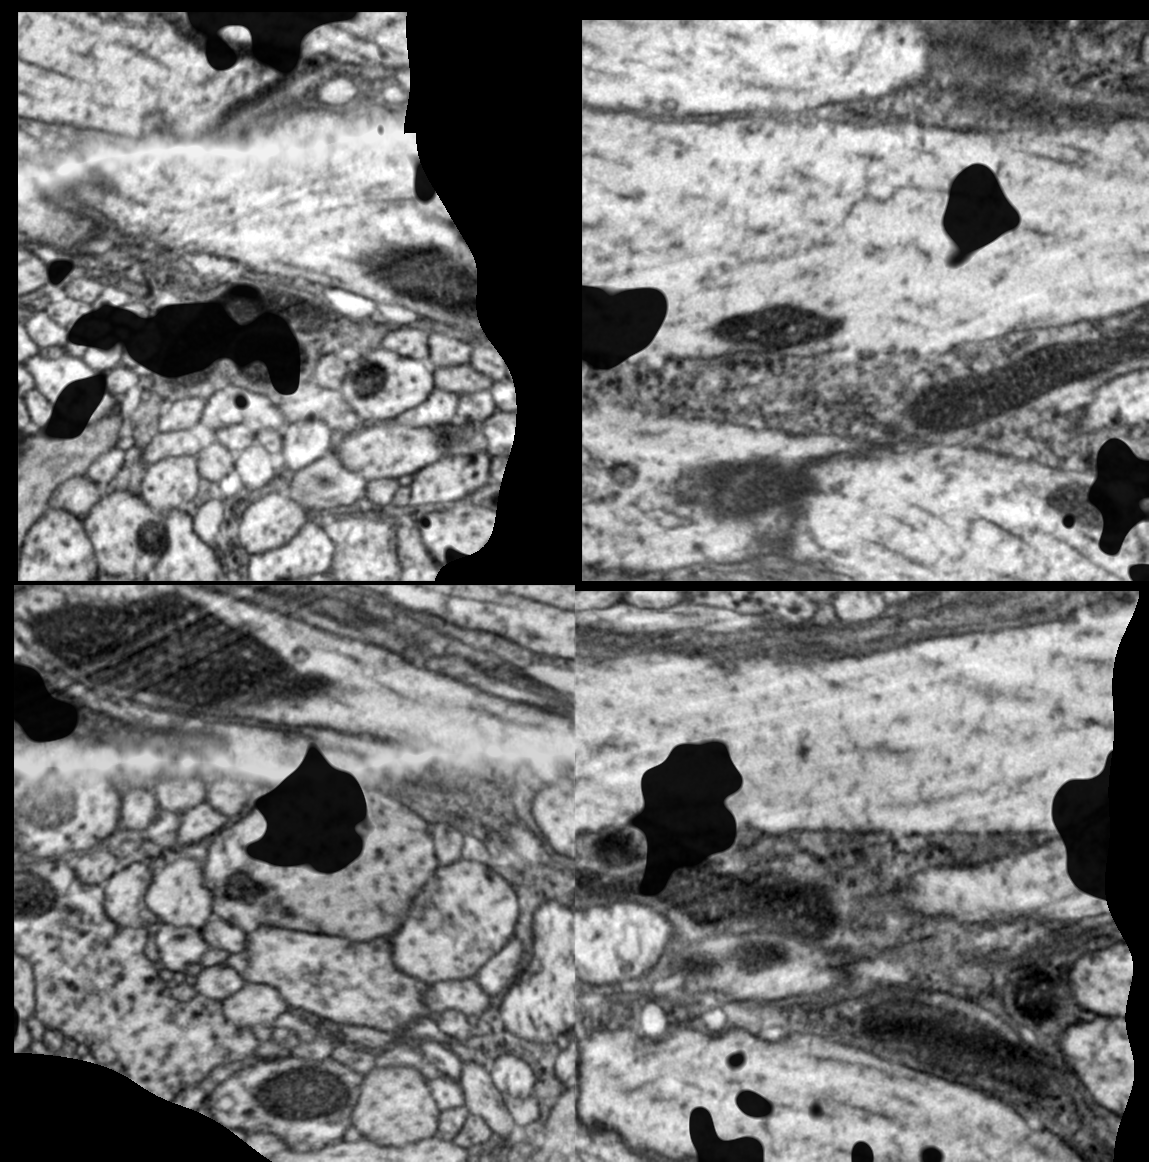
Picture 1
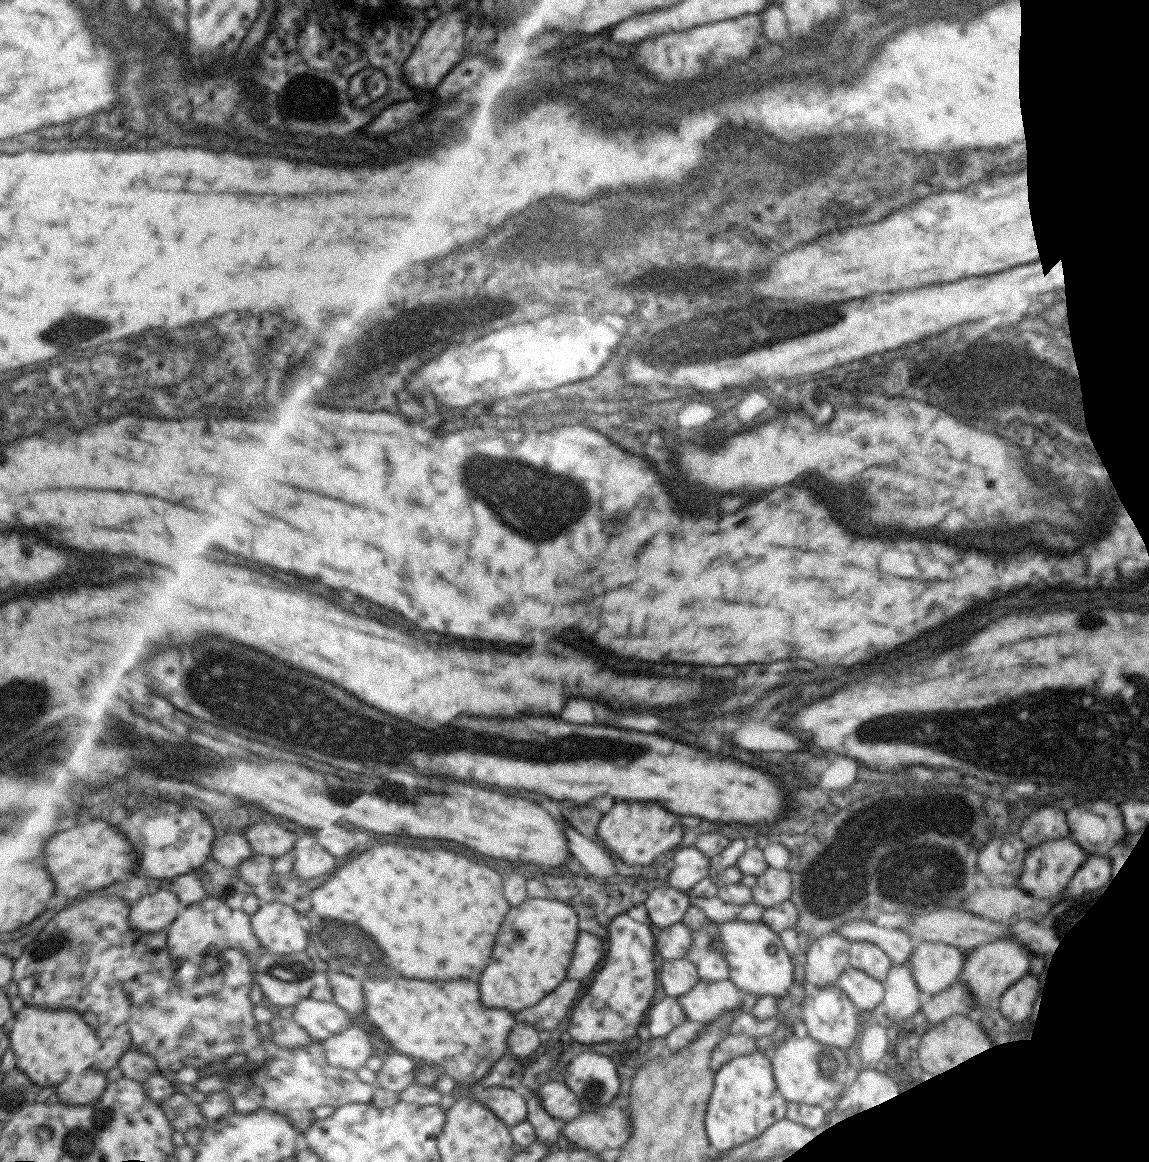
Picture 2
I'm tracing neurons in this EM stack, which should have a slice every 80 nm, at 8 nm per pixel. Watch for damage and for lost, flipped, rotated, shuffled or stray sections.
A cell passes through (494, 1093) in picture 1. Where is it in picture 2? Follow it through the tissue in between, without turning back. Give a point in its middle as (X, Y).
(608, 1128)

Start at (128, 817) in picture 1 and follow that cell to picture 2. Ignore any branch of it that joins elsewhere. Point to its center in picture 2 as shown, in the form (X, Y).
(232, 850)

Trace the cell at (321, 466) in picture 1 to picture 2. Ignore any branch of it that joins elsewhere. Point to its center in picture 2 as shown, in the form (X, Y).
(957, 1001)

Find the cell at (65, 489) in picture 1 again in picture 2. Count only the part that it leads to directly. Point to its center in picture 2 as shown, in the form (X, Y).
(729, 1047)

